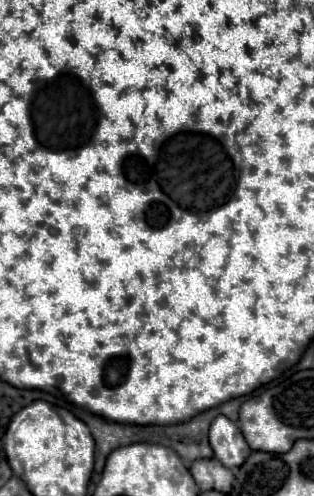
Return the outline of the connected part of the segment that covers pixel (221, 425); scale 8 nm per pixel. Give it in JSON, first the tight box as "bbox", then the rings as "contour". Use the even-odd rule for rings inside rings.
{"bbox":[209,416,251,468],"contour":[[[217,416],[209,428],[209,444],[215,458],[225,468],[237,468],[251,454],[251,448],[243,440],[239,426],[225,416]]]}

